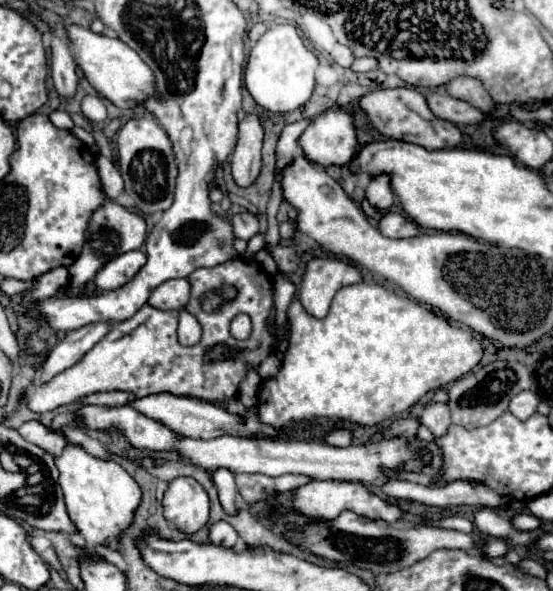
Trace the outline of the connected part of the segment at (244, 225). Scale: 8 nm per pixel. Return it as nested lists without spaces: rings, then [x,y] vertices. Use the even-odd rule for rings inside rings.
[[[240,213],[232,217],[232,227],[234,227],[234,235],[238,239],[248,241],[250,237],[254,237],[258,233],[258,219],[254,213]]]

